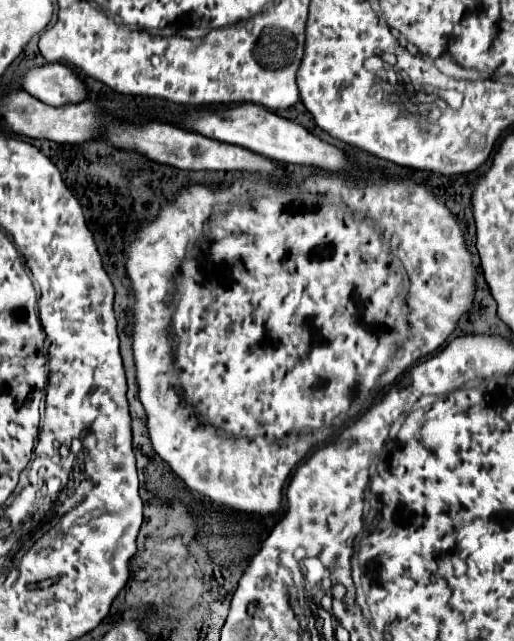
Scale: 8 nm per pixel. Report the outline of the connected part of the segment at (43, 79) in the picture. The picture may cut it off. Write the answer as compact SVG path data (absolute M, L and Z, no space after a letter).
M45 64L31 68L23 76L23 88L49 106L79 104L87 100L87 86L65 64Z

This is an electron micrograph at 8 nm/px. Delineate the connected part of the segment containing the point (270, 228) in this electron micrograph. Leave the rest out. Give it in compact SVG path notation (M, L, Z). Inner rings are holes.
M316 170L295 186L283 188L257 180L241 180L231 184L229 188L219 190L211 190L207 186L191 186L183 190L175 198L175 202L163 206L157 218L143 226L127 244L127 274L135 292L135 304L131 308L133 350L137 364L139 398L147 410L151 444L155 452L191 490L241 512L277 512L283 496L281 490L289 472L292 472L297 462L306 458L313 444L321 442L315 432L331 428L339 416L349 412L355 398L359 398L359 412L363 412L371 406L379 390L400 377L420 358L434 353L457 328L459 318L471 308L475 294L475 266L471 260L471 252L463 242L463 232L453 220L447 206L437 202L437 198L427 190L425 184L413 182L412 178L388 177L387 181L385 178L368 179L365 184L357 184L356 187L345 176ZM355 296L359 296L359 302L353 300Z

